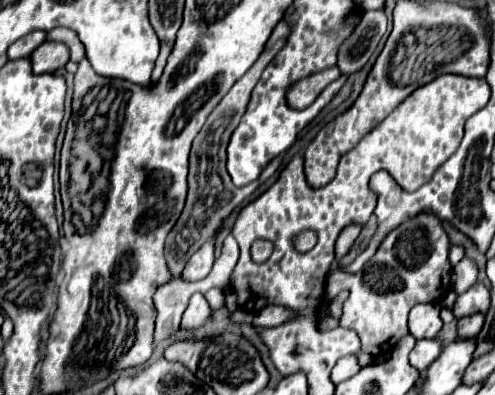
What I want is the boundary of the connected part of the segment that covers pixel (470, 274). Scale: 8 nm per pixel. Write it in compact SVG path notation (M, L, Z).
M463 258L452 268L451 288L459 295L476 283L478 268L469 258Z

